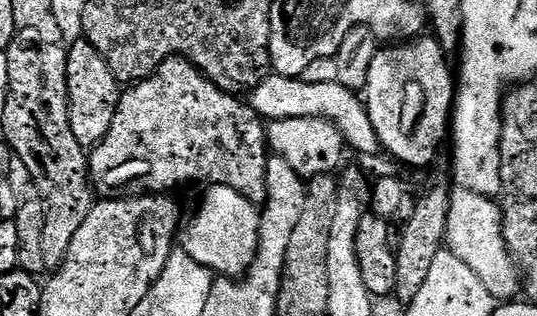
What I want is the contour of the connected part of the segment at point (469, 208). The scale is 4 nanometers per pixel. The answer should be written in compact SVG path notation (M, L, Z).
M475 190L450 191L449 218L446 245L468 266L477 272L481 284L489 288L497 300L515 300L521 294L519 263L509 252L503 239L503 212L498 201L486 198Z

